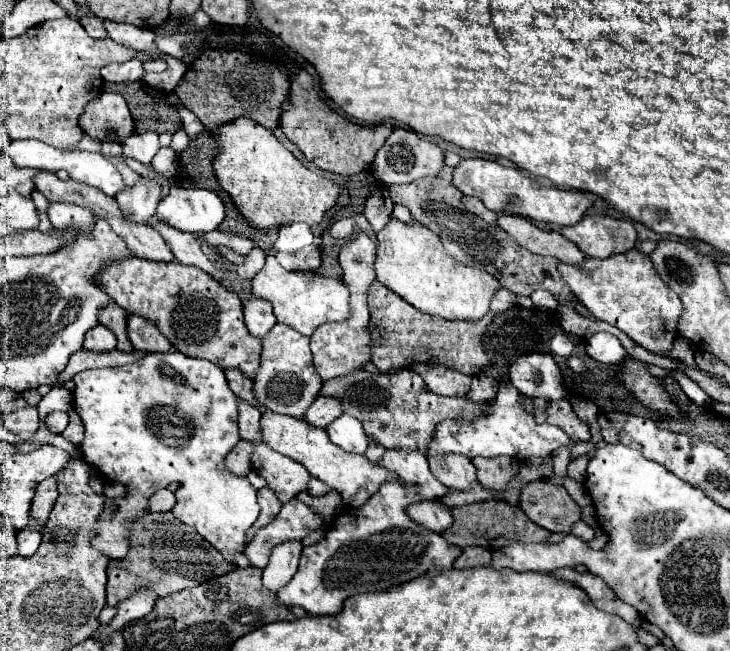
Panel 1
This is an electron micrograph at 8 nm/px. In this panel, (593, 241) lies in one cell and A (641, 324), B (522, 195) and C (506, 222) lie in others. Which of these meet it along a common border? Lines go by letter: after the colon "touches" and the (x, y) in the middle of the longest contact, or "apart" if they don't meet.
A: touches (610, 255)
B: touches (575, 223)
C: touches (573, 243)

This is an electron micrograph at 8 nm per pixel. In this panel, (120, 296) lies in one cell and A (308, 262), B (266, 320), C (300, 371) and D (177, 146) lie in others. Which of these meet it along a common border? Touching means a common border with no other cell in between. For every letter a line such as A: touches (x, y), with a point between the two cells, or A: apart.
A: apart
B: touches (247, 327)
C: touches (259, 360)
D: apart

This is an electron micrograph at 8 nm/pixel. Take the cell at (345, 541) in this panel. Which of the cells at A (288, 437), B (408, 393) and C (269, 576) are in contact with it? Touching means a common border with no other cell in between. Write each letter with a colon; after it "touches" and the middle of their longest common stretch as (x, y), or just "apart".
A: touches (378, 488)
B: touches (406, 451)
C: touches (295, 573)

